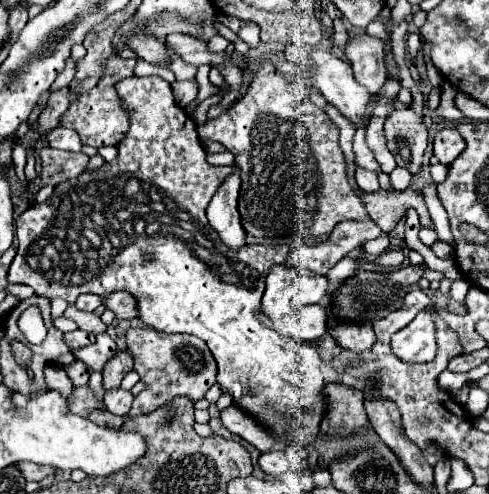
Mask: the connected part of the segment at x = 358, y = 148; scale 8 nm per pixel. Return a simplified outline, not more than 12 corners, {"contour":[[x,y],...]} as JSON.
{"contour":[[364,132],[354,134],[356,164],[380,172],[380,164],[364,142]]}

